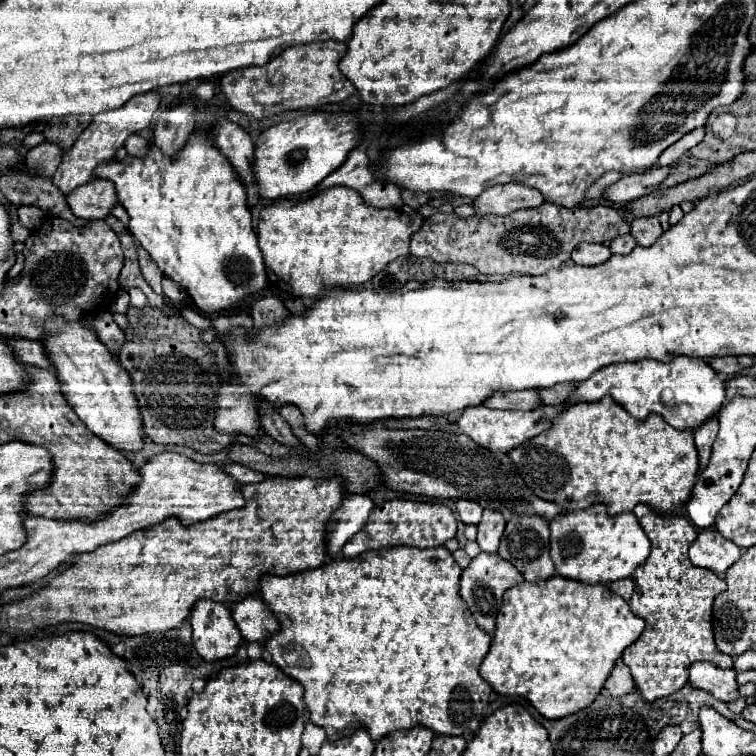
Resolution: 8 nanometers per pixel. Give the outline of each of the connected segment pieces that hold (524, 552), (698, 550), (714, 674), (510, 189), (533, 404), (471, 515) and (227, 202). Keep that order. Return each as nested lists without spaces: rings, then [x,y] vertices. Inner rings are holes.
[[[513,516],[507,522],[499,556],[511,562],[527,582],[541,582],[555,574],[553,562],[549,558],[549,522],[539,516]]]
[[[713,528],[699,530],[695,542],[689,548],[691,564],[707,568],[719,576],[725,574],[725,570],[733,566],[739,558],[741,558],[741,548]]]
[[[695,662],[689,668],[689,686],[713,694],[717,700],[731,704],[739,698],[735,670],[721,670],[709,662]]]
[[[505,184],[497,188],[487,188],[475,202],[477,214],[511,214],[521,208],[537,208],[541,206],[543,194],[535,192],[535,188],[527,188],[523,184]]]
[[[521,390],[521,392],[495,392],[485,402],[487,408],[503,408],[503,410],[533,410],[543,406],[541,394],[537,390]]]
[[[457,500],[457,514],[463,524],[479,524],[481,520],[481,506],[471,500]]]
[[[209,126],[195,130],[175,158],[161,152],[151,140],[145,156],[127,154],[125,160],[111,160],[111,164],[99,168],[99,178],[107,178],[115,184],[117,202],[129,214],[129,232],[149,252],[161,272],[187,290],[197,310],[205,314],[225,312],[267,288],[265,262],[251,226],[245,186],[231,162],[219,154]]]

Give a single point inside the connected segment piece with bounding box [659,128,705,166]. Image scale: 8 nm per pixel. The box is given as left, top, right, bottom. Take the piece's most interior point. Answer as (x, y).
(683, 145)

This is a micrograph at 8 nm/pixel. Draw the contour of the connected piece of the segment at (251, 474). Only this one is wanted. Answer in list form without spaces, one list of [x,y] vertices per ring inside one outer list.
[[[227,464],[227,466],[223,466],[235,480],[239,480],[241,484],[257,484],[257,482],[263,482],[265,478],[269,478],[269,476],[265,476],[265,474],[261,474],[261,472],[255,472],[255,470],[249,470],[247,466],[241,466],[241,464]]]

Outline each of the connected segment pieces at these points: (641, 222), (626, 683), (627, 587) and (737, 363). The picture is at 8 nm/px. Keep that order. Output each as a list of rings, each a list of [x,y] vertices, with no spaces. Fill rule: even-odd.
[[[657,216],[637,218],[631,222],[631,236],[637,240],[639,246],[651,246],[661,234],[663,234],[663,228]]]
[[[617,660],[611,676],[605,682],[605,692],[615,696],[615,698],[621,698],[621,696],[627,696],[633,690],[635,690],[635,682],[633,682],[629,668],[621,660]]]
[[[631,578],[615,580],[615,582],[609,584],[609,588],[611,588],[615,594],[619,594],[625,602],[629,602],[629,598],[631,598],[631,594],[633,594],[633,580],[631,580]]]
[[[723,356],[723,358],[713,358],[713,360],[709,360],[709,364],[711,364],[711,368],[713,368],[715,372],[735,376],[735,374],[739,374],[743,368],[753,366],[753,358],[751,358],[751,356]]]

